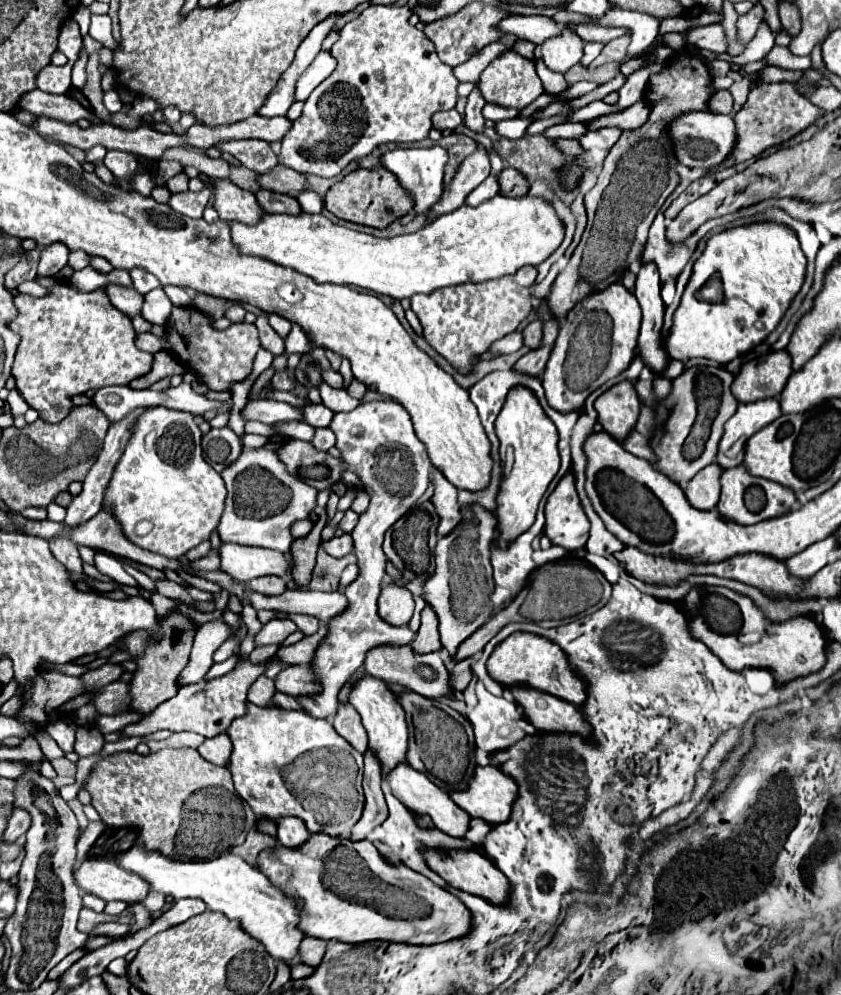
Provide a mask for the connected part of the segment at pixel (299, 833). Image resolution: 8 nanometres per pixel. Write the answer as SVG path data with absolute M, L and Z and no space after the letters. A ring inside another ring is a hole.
M282 817L280 823L278 823L276 837L278 837L278 843L282 847L294 849L294 847L300 847L302 843L306 843L310 833L306 831L306 825L300 819L296 819L296 817Z

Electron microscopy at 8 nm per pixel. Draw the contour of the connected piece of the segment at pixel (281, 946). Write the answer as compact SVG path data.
M136 843L130 851L110 859L116 859L126 871L144 877L150 883L152 891L162 891L166 895L172 895L174 899L196 897L202 899L210 911L220 911L228 919L242 921L242 929L254 939L258 939L276 961L282 961L288 967L300 963L298 947L308 935L298 927L298 901L294 901L294 897L288 897L280 887L270 883L270 879L266 879L262 871L246 863L242 857L222 853L218 859L212 861L172 861L156 851L146 853L144 847Z

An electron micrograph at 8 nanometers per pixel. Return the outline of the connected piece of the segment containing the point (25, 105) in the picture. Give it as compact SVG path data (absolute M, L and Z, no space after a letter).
M40 89L26 93L20 99L20 107L38 117L52 117L64 123L76 123L78 119L90 119L92 113L68 95L52 95Z

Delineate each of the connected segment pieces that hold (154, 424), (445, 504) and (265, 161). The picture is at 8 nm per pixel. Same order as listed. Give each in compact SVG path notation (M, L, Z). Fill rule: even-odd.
M152 407L138 417L134 435L130 437L130 443L120 463L114 469L110 487L106 489L106 497L104 497L104 505L114 507L114 515L120 521L124 535L138 547L166 557L182 557L192 547L200 545L202 541L208 541L212 531L216 529L224 511L226 487L220 473L216 473L206 463L200 447L200 439L202 433L194 417L188 412Z
M436 469L432 471L432 483L434 483L434 497L432 503L440 515L440 525L438 525L438 535L448 535L448 531L454 531L458 523L462 523L462 509L456 501L458 489L452 487L452 483L446 481Z
M240 139L240 141L220 143L220 145L216 145L216 149L234 155L244 167L248 167L250 171L254 171L258 175L272 171L272 167L278 165L278 157L274 155L274 151L270 149L270 145L266 141Z

